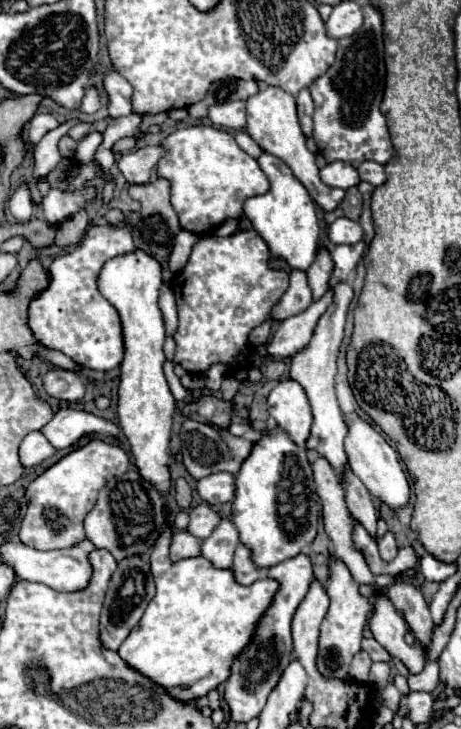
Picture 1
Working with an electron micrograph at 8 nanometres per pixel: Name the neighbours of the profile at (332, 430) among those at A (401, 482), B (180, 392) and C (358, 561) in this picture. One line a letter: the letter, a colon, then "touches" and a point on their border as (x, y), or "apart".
A: touches (345, 439)
B: apart
C: touches (331, 465)

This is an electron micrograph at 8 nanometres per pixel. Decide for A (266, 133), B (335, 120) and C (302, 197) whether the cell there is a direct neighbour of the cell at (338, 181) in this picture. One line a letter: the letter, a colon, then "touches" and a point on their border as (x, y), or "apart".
A: touches (328, 184)
B: touches (344, 160)
C: apart

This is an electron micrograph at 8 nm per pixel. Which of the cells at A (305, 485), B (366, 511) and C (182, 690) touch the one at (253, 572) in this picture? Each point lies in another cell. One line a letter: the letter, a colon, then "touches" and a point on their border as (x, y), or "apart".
A: touches (251, 556)
B: apart
C: touches (244, 584)

